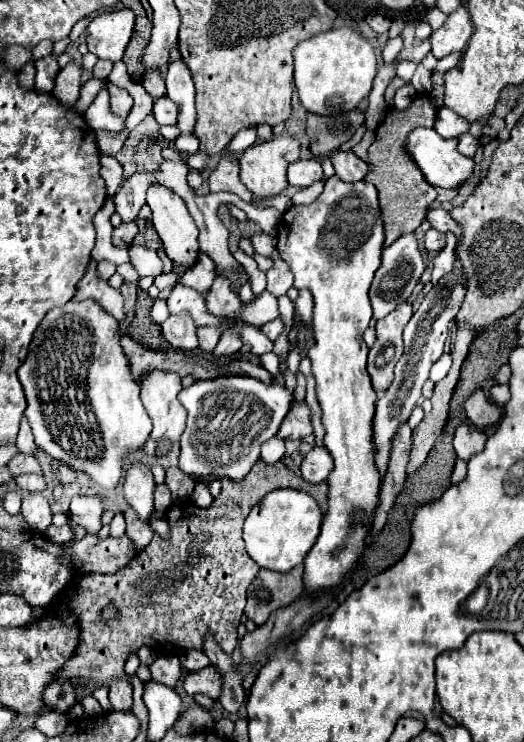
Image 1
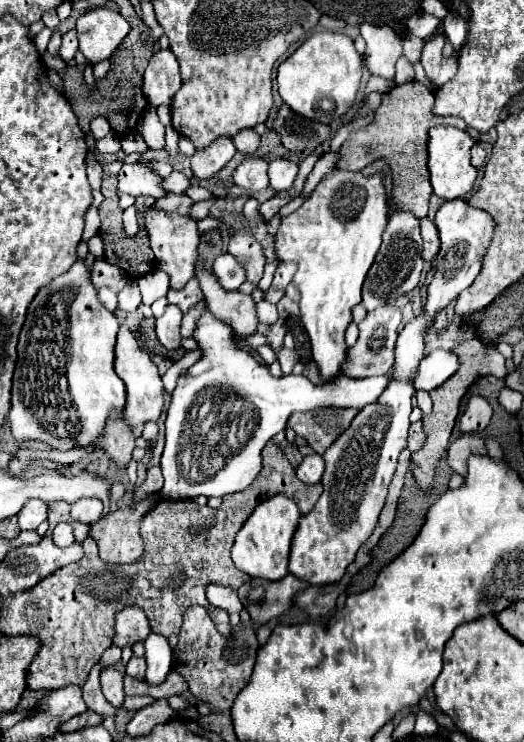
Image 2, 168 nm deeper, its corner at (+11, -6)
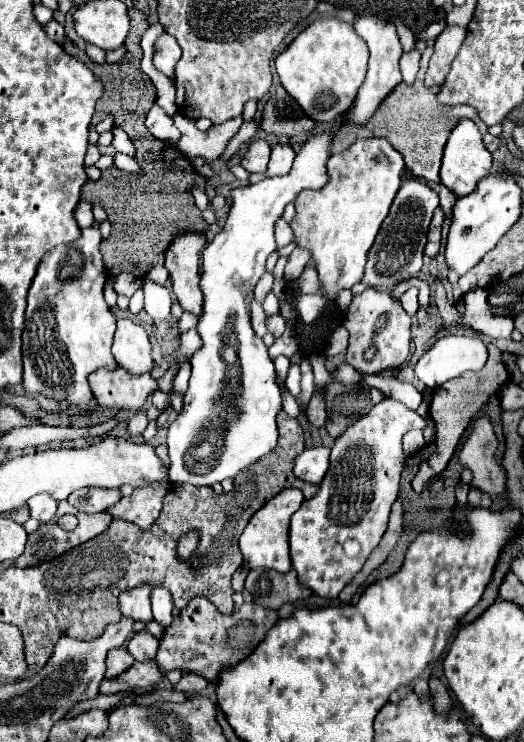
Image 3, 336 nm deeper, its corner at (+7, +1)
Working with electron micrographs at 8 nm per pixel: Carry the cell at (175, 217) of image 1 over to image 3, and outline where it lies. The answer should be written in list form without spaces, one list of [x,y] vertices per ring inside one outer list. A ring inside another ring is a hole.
[[[187,232],[177,236],[169,250],[167,250],[167,260],[165,266],[171,272],[173,280],[173,292],[185,312],[195,314],[197,318],[201,316],[203,308],[203,292],[199,288],[199,260],[201,252],[205,248],[205,236]]]

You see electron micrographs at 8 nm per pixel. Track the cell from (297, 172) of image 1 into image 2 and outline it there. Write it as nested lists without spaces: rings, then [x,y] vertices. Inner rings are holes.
[[[273,159],[273,163],[269,163],[269,185],[275,191],[289,189],[297,177],[297,171],[297,163],[287,159]]]

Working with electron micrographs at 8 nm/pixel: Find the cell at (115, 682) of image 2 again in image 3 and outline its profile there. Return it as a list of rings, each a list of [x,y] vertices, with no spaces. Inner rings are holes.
[[[125,646],[113,648],[113,650],[107,654],[107,660],[105,660],[105,664],[107,664],[105,676],[107,676],[107,678],[115,678],[115,676],[123,674],[125,670],[129,670],[129,666],[131,666],[133,662],[135,662],[135,660],[133,660],[133,656],[129,654],[129,650],[127,650]]]

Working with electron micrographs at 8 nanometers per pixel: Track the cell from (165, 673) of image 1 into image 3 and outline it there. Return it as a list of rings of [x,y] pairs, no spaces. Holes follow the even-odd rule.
[[[141,630],[131,636],[131,640],[127,642],[127,648],[137,662],[153,660],[157,654],[157,648],[159,648],[159,640],[155,636],[151,636],[147,630]]]

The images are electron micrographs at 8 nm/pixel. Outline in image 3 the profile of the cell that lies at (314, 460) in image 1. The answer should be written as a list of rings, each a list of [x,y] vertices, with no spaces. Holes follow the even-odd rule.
[[[305,448],[297,458],[295,458],[295,476],[309,482],[309,484],[319,484],[329,468],[329,448]]]

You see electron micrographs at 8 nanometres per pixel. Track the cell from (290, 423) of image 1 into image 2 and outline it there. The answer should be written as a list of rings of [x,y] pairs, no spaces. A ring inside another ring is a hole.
[[[317,407],[317,411],[293,413],[287,427],[293,429],[295,435],[303,437],[315,453],[323,455],[331,447],[331,443],[351,425],[357,413],[357,409]]]

